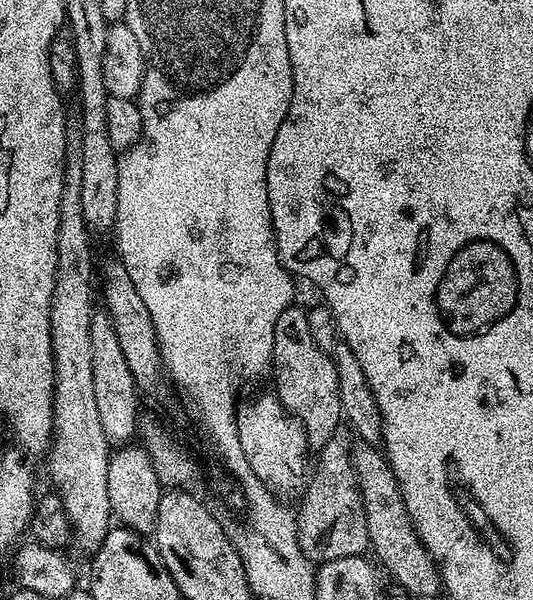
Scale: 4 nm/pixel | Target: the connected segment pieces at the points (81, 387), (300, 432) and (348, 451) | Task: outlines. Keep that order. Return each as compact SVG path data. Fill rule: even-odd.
M72 126L68 130L68 157L64 159L64 185L62 186L62 198L60 199L60 221L58 222L58 246L56 247L56 285L52 295L52 310L50 312L50 326L52 327L52 353L54 354L54 366L56 367L56 385L54 386L54 398L52 399L52 408L54 418L52 419L52 439L50 447L47 449L48 472L52 475L51 487L62 498L64 509L68 515L68 520L72 523L75 539L81 540L89 550L99 548L100 543L106 538L110 527L110 521L113 519L113 513L110 506L110 497L107 494L107 466L110 457L110 445L106 434L102 430L102 414L98 414L98 405L94 398L94 350L90 350L90 326L94 315L92 308L92 244L88 241L90 229L86 218L82 214L82 154L80 153L80 138L82 135L79 127Z
M268 394L249 404L241 403L236 410L236 425L238 442L242 442L242 452L246 454L252 475L257 476L277 497L295 497L305 487L304 471L310 468L308 435L298 417L291 416L276 395Z
M344 426L337 428L330 442L318 449L317 456L320 457L314 460L316 477L307 481L299 497L300 509L294 512L298 546L313 562L363 556L369 551L366 510L352 465L353 447L353 433Z

